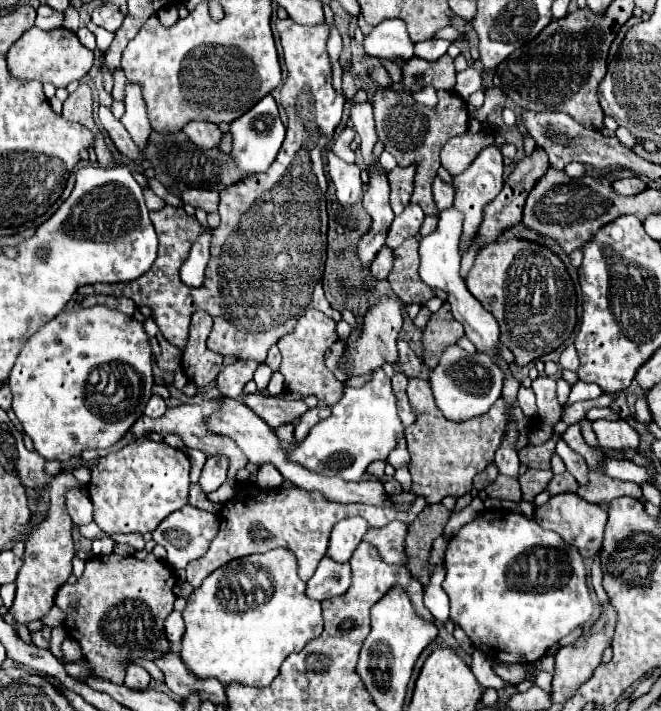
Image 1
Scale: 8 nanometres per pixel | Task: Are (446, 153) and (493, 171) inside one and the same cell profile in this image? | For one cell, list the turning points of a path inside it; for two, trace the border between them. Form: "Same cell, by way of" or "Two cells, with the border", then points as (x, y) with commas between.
Two cells, with the border (453, 177), (464, 172), (468, 165), (471, 165), (474, 159), (487, 146), (494, 145)

